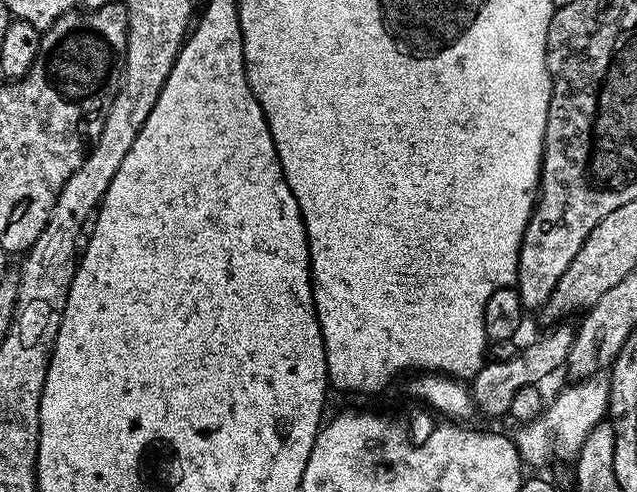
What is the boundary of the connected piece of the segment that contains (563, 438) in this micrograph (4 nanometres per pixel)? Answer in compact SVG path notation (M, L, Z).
M594 377L573 381L570 384L570 387L563 388L554 399L548 400L545 410L538 419L532 419L518 430L521 432L515 435L515 442L517 452L521 454L522 464L529 466L530 463L533 467L545 467L552 461L553 455L558 455L561 459L572 460L576 456L577 450L583 445L583 441L587 441L587 433L591 433L591 429L595 429L595 425L599 425L606 418L605 410L609 396L608 378Z

